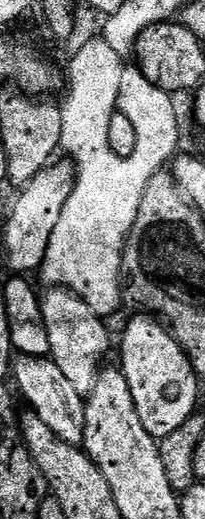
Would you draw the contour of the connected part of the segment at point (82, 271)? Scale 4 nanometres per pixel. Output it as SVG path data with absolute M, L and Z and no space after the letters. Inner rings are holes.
M101 34L83 41L77 53L69 60L67 91L61 104L63 134L60 151L76 164L77 181L75 190L71 190L71 198L67 198L67 206L63 206L63 214L55 225L55 234L51 234L51 246L47 246L45 260L39 269L39 276L46 280L46 285L74 292L80 300L86 300L91 310L102 318L109 318L123 304L121 259L125 253L125 237L129 235L139 214L139 202L143 202L143 190L147 190L147 182L151 182L153 175L174 159L181 140L179 114L174 102L176 99L148 82L140 68L130 66L125 69L125 63ZM118 111L130 119L135 129L135 149L128 158L119 158L119 154L111 150L111 142L107 142L107 126L111 126L111 118Z

